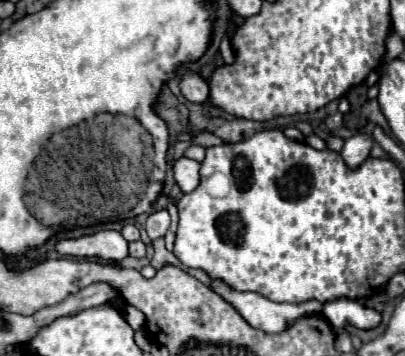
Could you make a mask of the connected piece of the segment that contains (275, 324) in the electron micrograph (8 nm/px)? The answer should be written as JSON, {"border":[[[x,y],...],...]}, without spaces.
{"border":[[[218,279],[212,281],[214,291],[222,295],[228,303],[234,305],[234,309],[256,329],[266,333],[282,333],[290,325],[294,325],[300,317],[316,315],[322,311],[322,303],[318,301],[306,301],[306,303],[274,303],[266,299],[260,293],[240,293],[232,291],[226,283],[220,283]]]}

